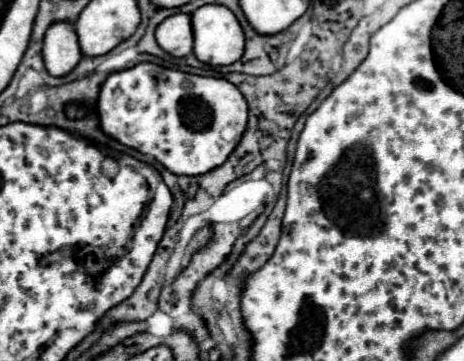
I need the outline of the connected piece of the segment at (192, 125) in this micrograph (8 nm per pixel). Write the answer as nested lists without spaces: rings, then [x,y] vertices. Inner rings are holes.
[[[138,63],[130,69],[110,73],[108,79],[100,85],[100,93],[94,107],[88,107],[84,103],[66,105],[66,117],[70,119],[84,119],[92,111],[98,113],[100,129],[108,137],[116,139],[118,143],[130,149],[152,155],[174,175],[202,175],[222,165],[238,145],[248,121],[246,99],[230,81],[220,77],[198,77],[174,69],[164,69],[154,63]]]

